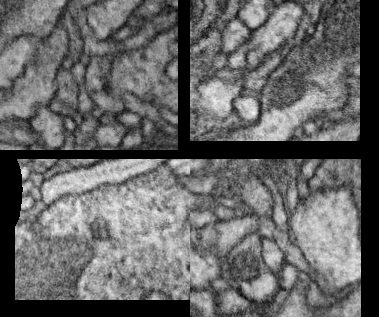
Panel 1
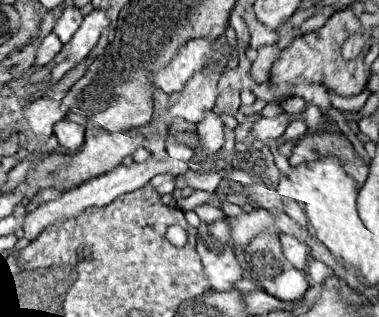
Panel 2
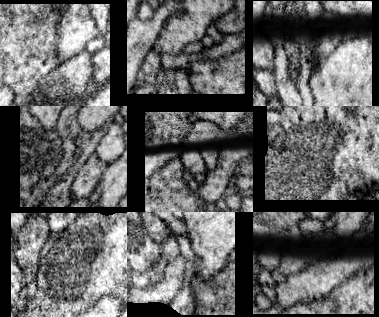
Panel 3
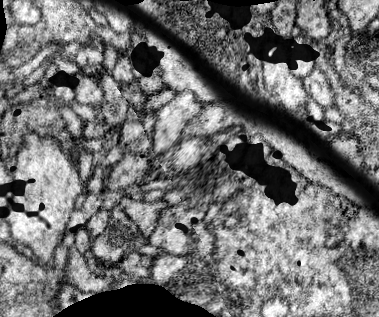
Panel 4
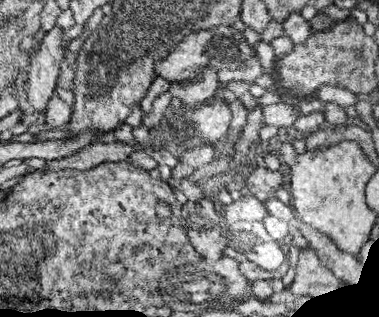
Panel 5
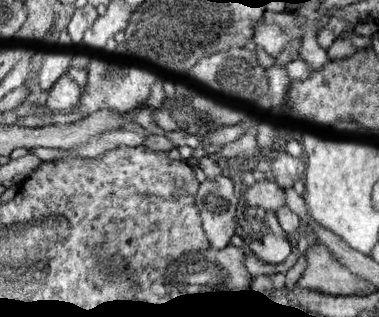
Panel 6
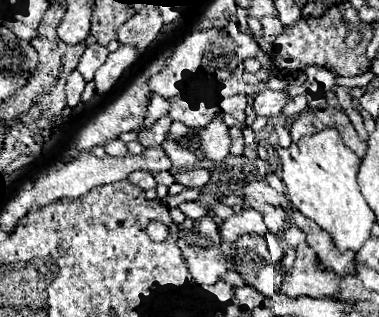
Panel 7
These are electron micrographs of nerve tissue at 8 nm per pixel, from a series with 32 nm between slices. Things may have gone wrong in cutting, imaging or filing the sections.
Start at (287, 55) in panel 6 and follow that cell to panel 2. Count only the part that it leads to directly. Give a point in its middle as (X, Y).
(260, 36)

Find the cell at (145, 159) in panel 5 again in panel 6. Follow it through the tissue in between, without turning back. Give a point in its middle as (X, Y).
(155, 143)

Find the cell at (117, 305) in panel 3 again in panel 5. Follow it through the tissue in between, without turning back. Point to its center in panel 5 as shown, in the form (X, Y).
(223, 48)

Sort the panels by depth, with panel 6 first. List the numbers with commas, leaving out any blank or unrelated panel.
6, 5, 7, 2, 1, 4, 3

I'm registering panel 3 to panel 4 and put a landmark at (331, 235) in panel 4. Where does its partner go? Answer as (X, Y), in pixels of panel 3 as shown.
(355, 106)

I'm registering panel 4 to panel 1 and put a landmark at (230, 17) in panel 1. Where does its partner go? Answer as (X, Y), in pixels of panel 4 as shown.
(319, 67)

